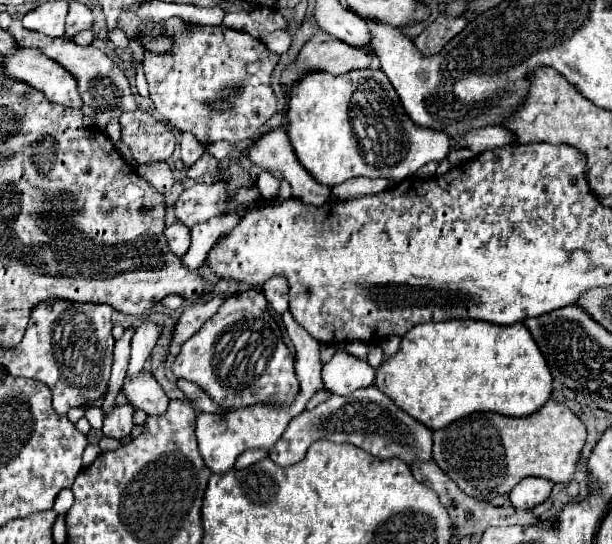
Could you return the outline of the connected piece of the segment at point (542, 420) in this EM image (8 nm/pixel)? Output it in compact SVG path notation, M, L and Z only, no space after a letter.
M549 401L529 417L513 419L497 413L473 413L445 429L433 431L433 459L467 495L481 501L491 501L491 495L509 493L525 477L543 477L553 483L567 483L577 469L585 437L587 431L581 419L565 403Z

